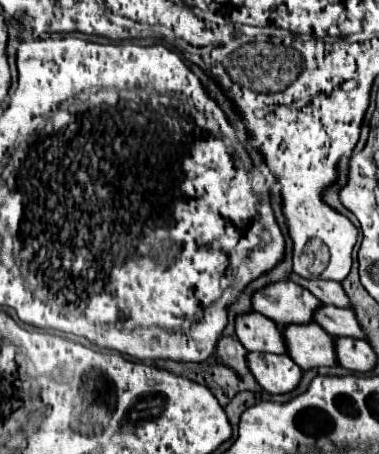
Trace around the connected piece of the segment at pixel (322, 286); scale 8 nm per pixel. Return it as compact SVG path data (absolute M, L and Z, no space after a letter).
M292 273L290 277L292 281L298 281L302 285L306 285L306 289L310 289L310 293L314 293L324 305L336 305L336 307L352 307L346 291L342 289L340 283L334 281L322 281L322 279L314 279L314 281L302 281L302 277L298 277L296 273Z

